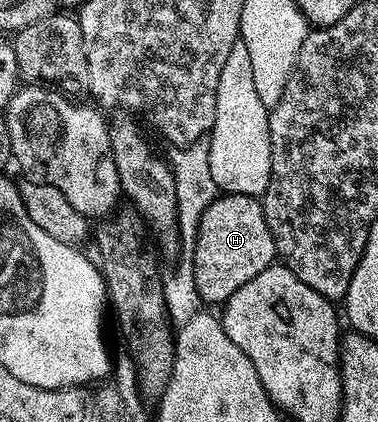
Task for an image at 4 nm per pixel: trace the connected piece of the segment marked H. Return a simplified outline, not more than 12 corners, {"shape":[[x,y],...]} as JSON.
{"shape":[[218,196],[191,253],[205,304],[279,258],[264,205]]}

